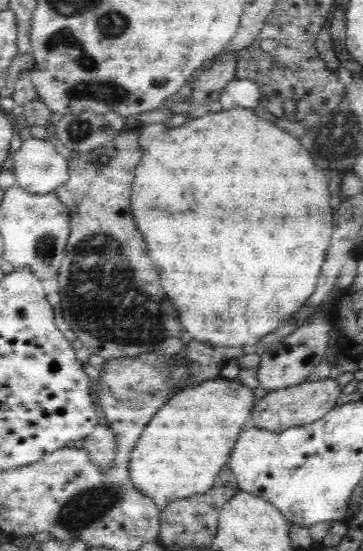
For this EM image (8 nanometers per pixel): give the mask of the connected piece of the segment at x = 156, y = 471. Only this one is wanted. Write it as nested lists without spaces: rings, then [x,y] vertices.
[[[220,376],[178,390],[166,404],[162,404],[162,408],[158,408],[159,412],[151,418],[132,450],[128,473],[134,487],[152,499],[160,511],[175,500],[209,492],[218,484],[220,472],[229,462],[228,456],[233,454],[239,436],[248,427],[247,421],[255,402],[252,389],[238,378],[226,379]]]

